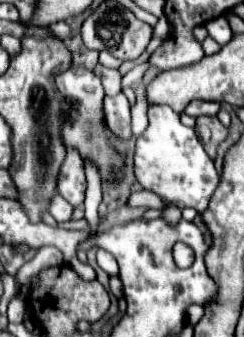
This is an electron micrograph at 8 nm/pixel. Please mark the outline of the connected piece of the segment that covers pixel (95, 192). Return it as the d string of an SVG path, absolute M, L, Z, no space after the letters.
M85 163L87 175L87 193L85 193L85 219L91 223L89 237L95 235L98 228L98 209L101 203L101 177L91 163Z

